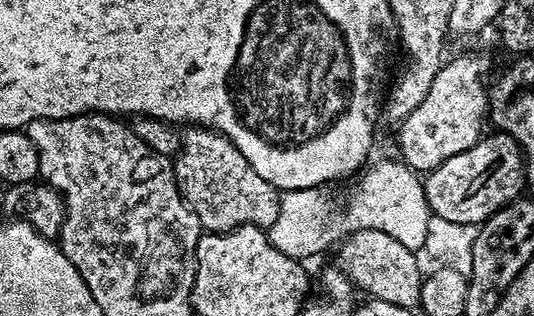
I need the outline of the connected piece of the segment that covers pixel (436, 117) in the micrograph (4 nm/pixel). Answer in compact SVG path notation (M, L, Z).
M456 56L450 60L441 63L438 74L434 74L434 82L430 82L426 98L422 98L422 102L418 102L418 106L414 106L414 110L410 110L410 114L398 124L399 159L417 174L430 173L442 166L446 158L454 158L454 154L470 150L485 131L484 120L486 124L490 112L490 89L484 85L488 60L484 56Z

